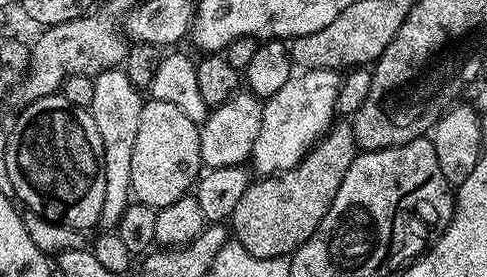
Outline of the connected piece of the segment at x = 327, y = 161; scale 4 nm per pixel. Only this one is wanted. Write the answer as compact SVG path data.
M334 124L297 166L250 183L235 206L232 236L259 259L288 258L323 223L323 215L335 203L335 191L339 191L339 183L343 183L343 175L347 175L347 167L358 152L352 124Z

